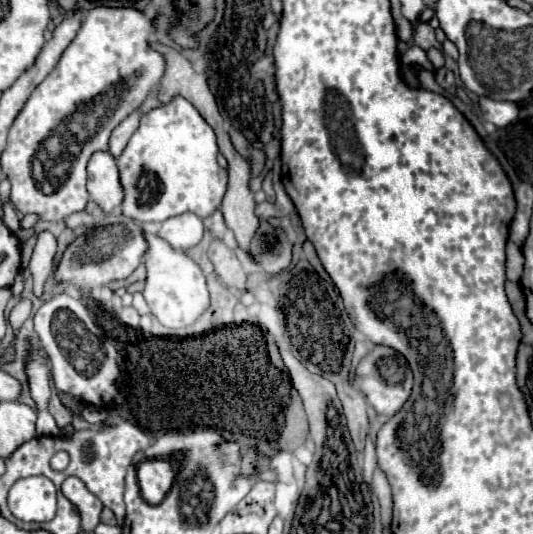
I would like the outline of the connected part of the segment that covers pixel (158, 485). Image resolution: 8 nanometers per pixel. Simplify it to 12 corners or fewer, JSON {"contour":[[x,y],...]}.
{"contour":[[171,459],[137,465],[141,495],[161,503],[177,475]]}

